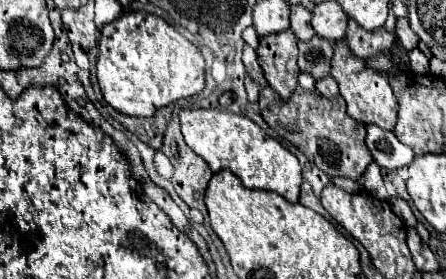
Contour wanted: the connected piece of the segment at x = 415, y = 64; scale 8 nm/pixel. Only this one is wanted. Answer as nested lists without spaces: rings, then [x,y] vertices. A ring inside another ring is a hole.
[[[414,48],[410,52],[410,68],[416,72],[416,74],[426,74],[428,72],[428,58],[418,50]]]

